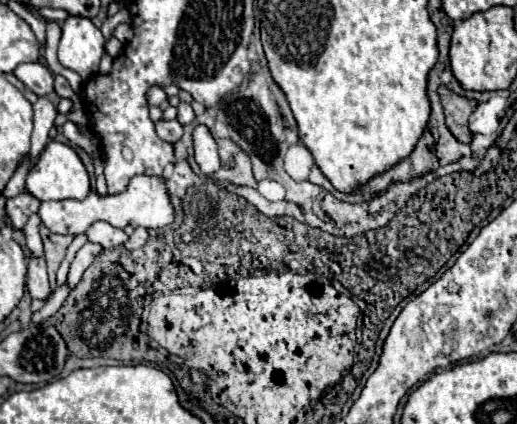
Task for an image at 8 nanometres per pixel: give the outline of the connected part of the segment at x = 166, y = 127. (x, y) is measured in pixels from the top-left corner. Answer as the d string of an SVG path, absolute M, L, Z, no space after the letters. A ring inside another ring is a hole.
M158 120L156 134L166 142L178 142L182 136L182 126L178 120Z

